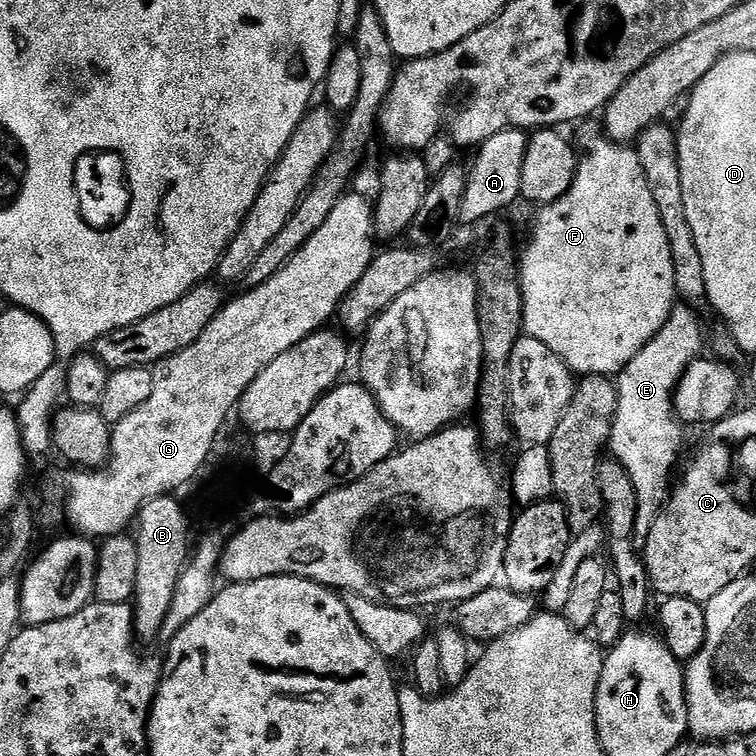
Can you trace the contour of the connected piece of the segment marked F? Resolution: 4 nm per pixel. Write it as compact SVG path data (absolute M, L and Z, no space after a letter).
M592 122L585 123L578 140L578 159L572 185L562 198L543 205L536 216L532 237L518 260L524 303L523 335L550 346L577 377L615 377L666 326L678 297L670 242L654 206L635 147L609 140Z

